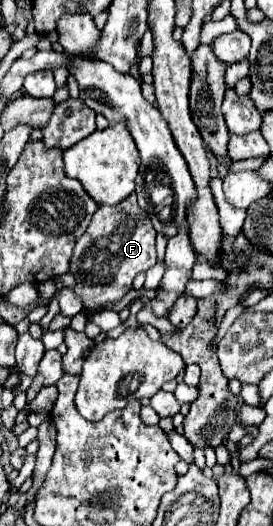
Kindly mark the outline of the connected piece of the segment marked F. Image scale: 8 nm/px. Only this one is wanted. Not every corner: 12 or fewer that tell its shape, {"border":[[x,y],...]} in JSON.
{"border":[[135,194],[97,208],[69,270],[85,308],[119,302],[155,266]]}

